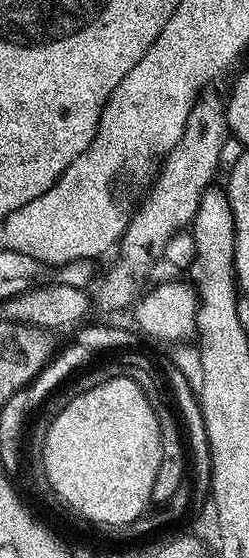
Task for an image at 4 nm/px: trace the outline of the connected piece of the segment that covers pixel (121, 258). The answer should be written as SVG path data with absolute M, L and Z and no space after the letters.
M203 93L195 102L192 112L188 112L184 136L180 136L176 148L172 148L161 159L162 171L159 172L150 195L139 204L138 211L126 223L126 231L116 247L118 259L111 264L110 271L103 276L102 282L100 278L93 283L92 290L96 295L97 305L99 302L110 310L122 310L127 305L127 309L143 293L147 285L146 277L154 266L154 258L161 259L168 240L183 233L193 223L196 208L200 208L204 192L211 189L213 182L210 181L222 162L226 141L231 141L232 138L226 119L226 102L210 93Z

